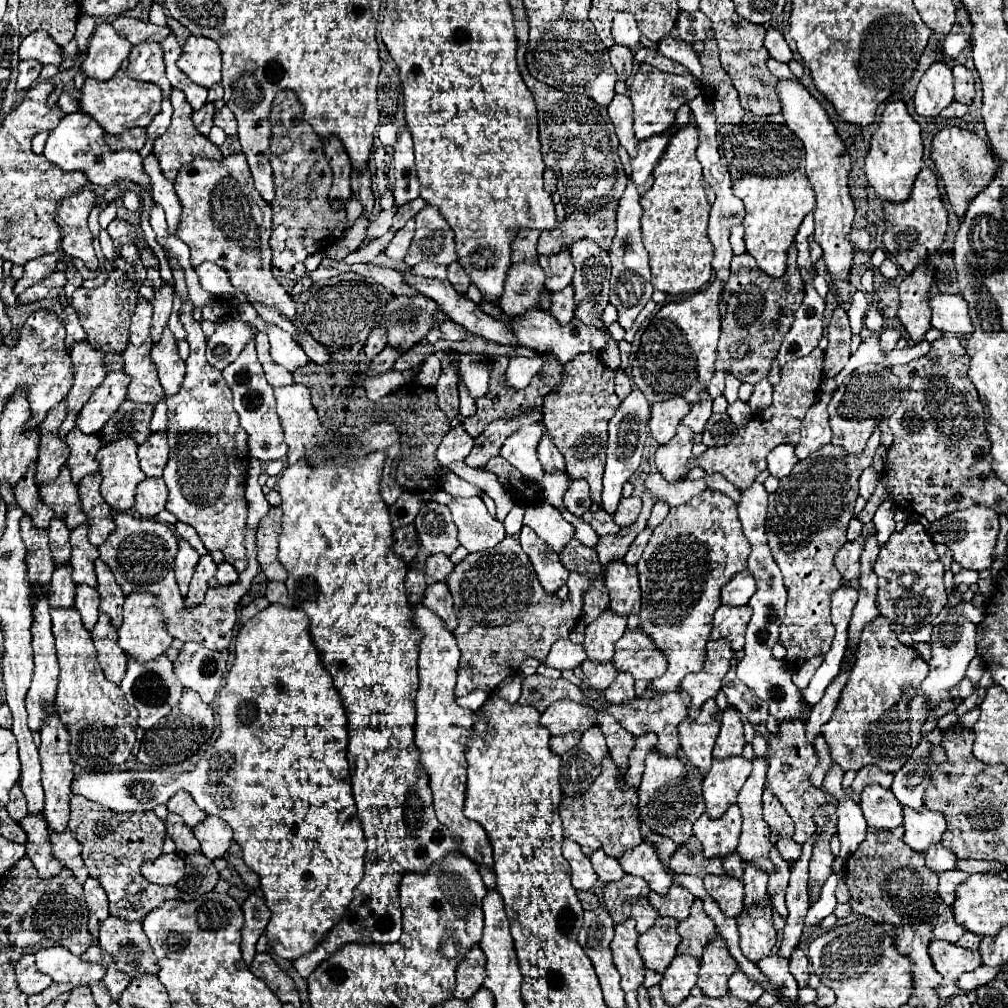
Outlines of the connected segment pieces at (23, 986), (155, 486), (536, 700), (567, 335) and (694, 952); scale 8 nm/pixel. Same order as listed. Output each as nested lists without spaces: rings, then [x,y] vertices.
[[[23,955],[19,959],[19,963],[15,965],[15,975],[17,975],[17,983],[19,983],[19,989],[25,993],[25,995],[37,995],[41,993],[43,989],[47,989],[53,981],[51,977],[43,975],[41,971],[37,971],[35,967],[35,957],[33,955]]]
[[[161,477],[145,479],[141,485],[137,485],[133,509],[143,517],[155,517],[159,511],[165,509],[165,501],[167,501],[165,481]]]
[[[531,675],[523,679],[523,693],[519,697],[521,705],[531,705],[539,713],[543,713],[553,701],[559,699],[571,699],[579,703],[587,703],[589,707],[601,709],[602,706],[598,701],[589,699],[587,693],[583,693],[581,687],[573,685],[567,679],[547,679],[541,675]]]
[[[531,309],[531,313],[527,313],[525,317],[511,319],[511,321],[509,321],[509,327],[511,327],[511,331],[517,335],[519,345],[529,347],[529,349],[533,349],[533,351],[537,351],[537,353],[551,353],[553,357],[559,359],[561,365],[565,365],[567,361],[575,359],[575,357],[581,355],[581,353],[599,351],[599,349],[603,349],[603,345],[605,345],[603,333],[597,331],[595,327],[581,325],[577,319],[569,321],[567,325],[559,325],[559,323],[555,321],[555,317],[553,317],[549,311],[543,311],[543,309]]]
[[[695,899],[691,907],[691,915],[677,925],[677,933],[681,935],[677,953],[701,959],[705,945],[717,937],[717,929],[713,921],[707,917],[707,913],[703,911],[701,899]]]

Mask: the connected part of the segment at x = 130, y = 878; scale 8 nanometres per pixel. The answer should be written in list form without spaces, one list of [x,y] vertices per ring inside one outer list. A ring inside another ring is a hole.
[[[71,795],[69,831],[81,843],[83,863],[89,875],[103,885],[109,897],[109,913],[113,917],[119,917],[123,921],[143,921],[143,917],[155,907],[179,897],[175,885],[159,887],[141,875],[141,865],[147,859],[157,859],[161,855],[165,837],[165,823],[157,819],[153,811],[113,813],[93,801],[87,801],[85,797]]]

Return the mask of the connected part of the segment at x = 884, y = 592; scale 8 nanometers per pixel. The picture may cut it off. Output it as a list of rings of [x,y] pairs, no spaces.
[[[907,523],[903,531],[891,533],[889,541],[879,551],[875,573],[879,577],[877,607],[881,615],[889,619],[895,633],[917,631],[919,627],[931,623],[947,605],[947,593],[943,585],[945,569],[921,523]]]

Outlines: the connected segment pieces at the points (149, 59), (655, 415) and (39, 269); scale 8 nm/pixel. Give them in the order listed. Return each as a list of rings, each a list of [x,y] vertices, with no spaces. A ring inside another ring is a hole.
[[[159,43],[135,45],[129,53],[127,75],[133,79],[139,79],[139,81],[149,81],[149,83],[159,85],[165,95],[171,93],[171,83],[165,77],[163,49]]]
[[[675,397],[663,403],[655,403],[651,407],[651,419],[649,419],[649,431],[653,439],[663,445],[667,443],[675,431],[681,419],[691,411],[691,403],[687,403],[683,397]]]
[[[59,250],[50,255],[43,255],[43,257],[37,257],[37,259],[29,261],[29,263],[25,265],[25,275],[23,275],[23,279],[19,279],[17,285],[15,285],[15,295],[19,295],[19,293],[21,293],[23,289],[27,289],[27,287],[39,283],[43,277],[49,277],[49,275],[55,271],[55,267],[57,267],[60,259],[64,256],[63,251]]]

